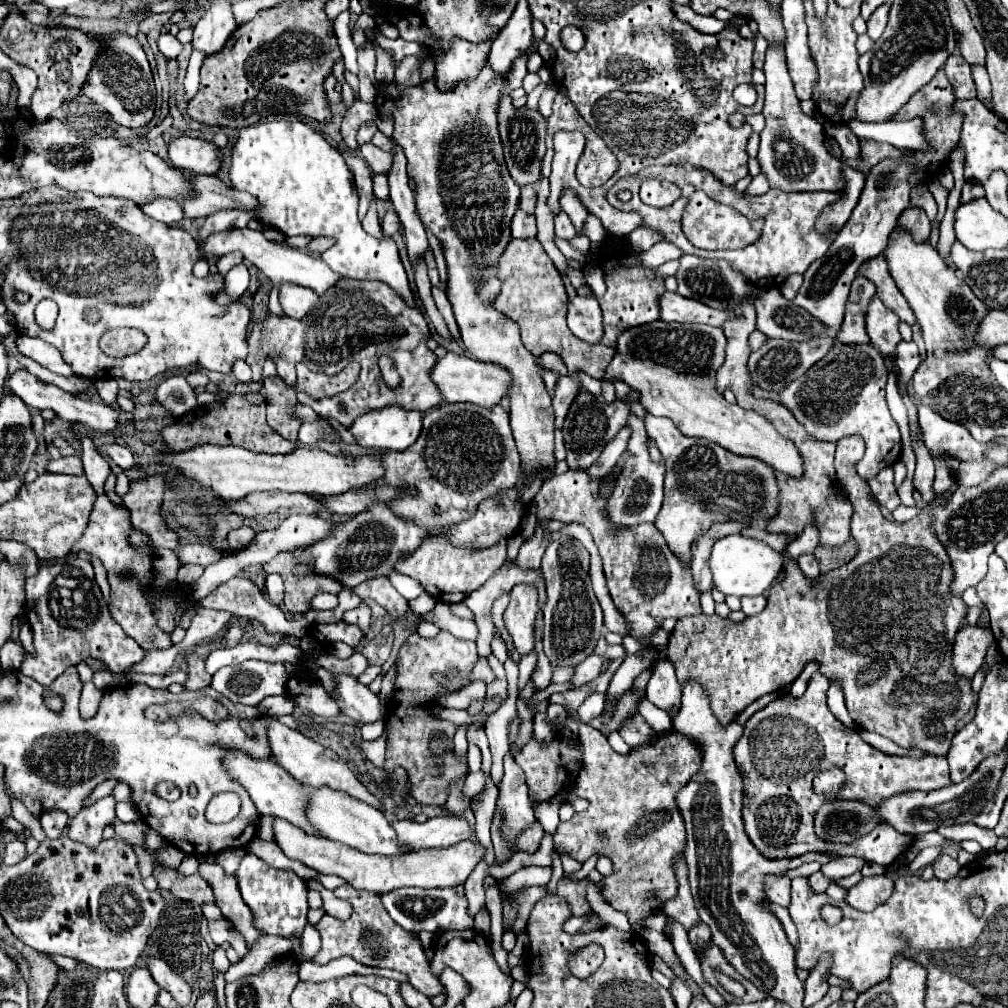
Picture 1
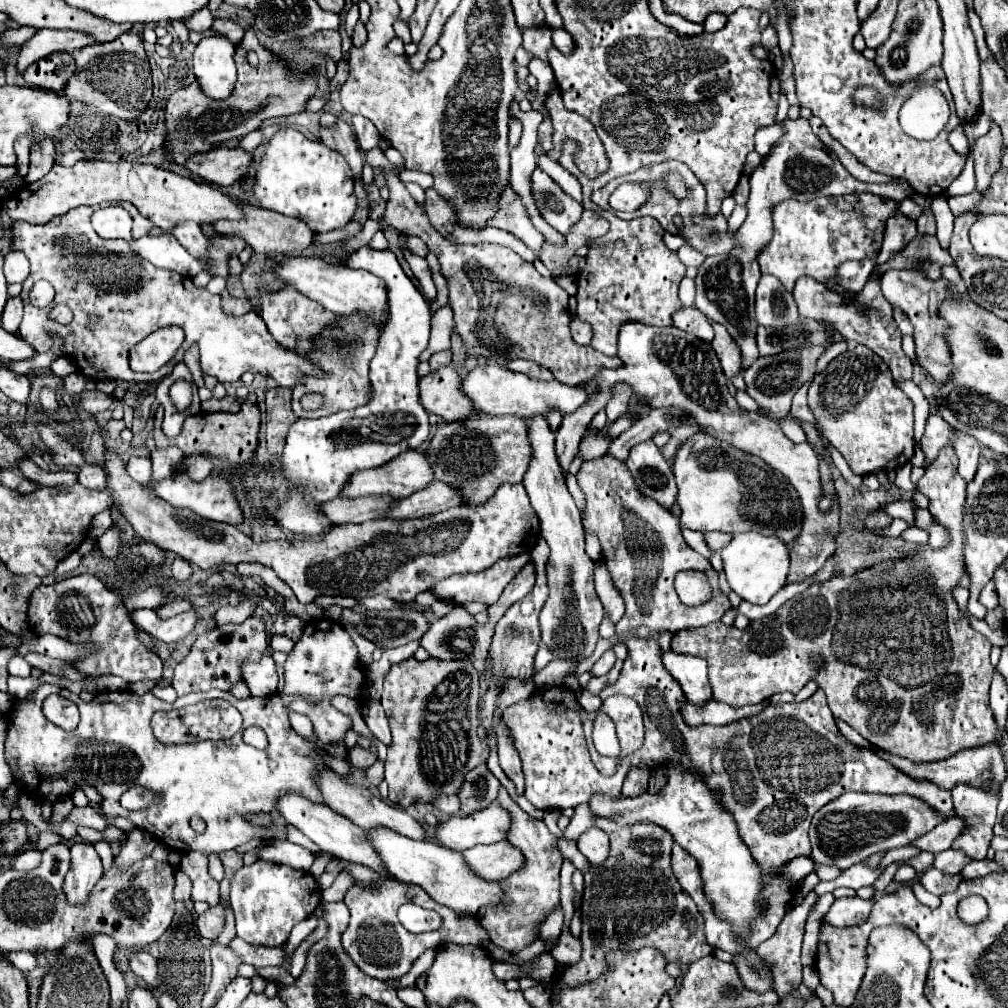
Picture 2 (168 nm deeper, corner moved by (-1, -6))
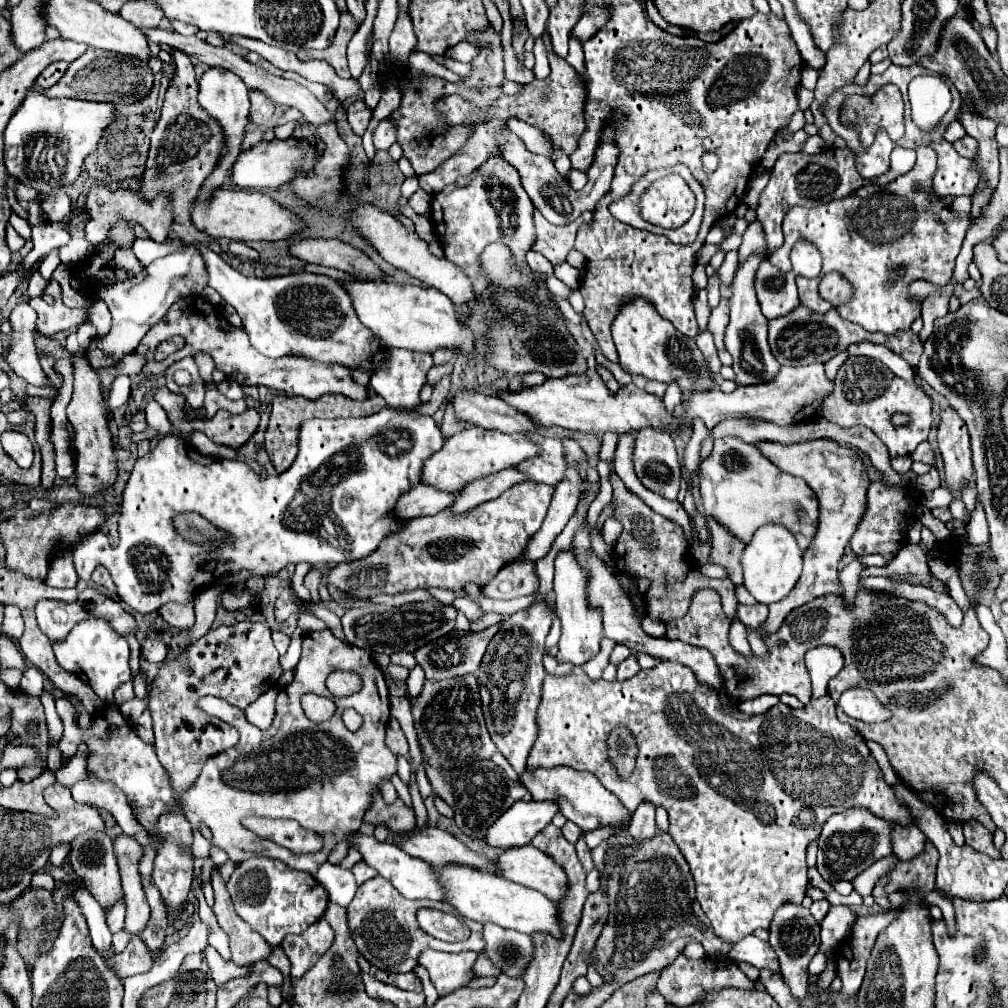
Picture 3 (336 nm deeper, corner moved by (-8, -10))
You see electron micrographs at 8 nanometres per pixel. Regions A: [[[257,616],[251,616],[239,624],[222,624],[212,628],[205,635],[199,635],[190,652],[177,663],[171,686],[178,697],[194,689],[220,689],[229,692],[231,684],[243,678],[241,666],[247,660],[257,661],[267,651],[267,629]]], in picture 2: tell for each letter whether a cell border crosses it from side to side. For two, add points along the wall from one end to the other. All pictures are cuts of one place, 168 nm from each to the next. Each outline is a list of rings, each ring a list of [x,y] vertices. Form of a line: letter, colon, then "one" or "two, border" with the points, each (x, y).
A: one

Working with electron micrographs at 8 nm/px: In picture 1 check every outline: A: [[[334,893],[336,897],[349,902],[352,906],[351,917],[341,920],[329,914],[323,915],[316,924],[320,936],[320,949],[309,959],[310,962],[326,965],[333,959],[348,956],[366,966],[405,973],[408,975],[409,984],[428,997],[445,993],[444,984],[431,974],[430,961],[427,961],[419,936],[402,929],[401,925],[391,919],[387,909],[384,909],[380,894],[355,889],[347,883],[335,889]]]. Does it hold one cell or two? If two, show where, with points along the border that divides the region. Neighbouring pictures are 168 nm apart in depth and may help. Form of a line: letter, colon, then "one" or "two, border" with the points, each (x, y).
A: one

